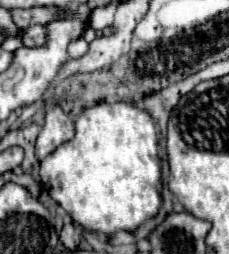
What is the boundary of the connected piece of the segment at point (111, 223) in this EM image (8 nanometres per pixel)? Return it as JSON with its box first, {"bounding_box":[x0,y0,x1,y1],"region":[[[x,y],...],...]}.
{"bounding_box":[40,102,162,238],"region":[[[100,102],[92,108],[86,108],[76,118],[76,136],[40,162],[42,186],[52,196],[52,200],[56,200],[72,216],[72,220],[86,230],[104,234],[108,238],[120,230],[134,232],[142,222],[156,216],[162,204],[156,134],[158,130],[152,116],[134,104]]]}

